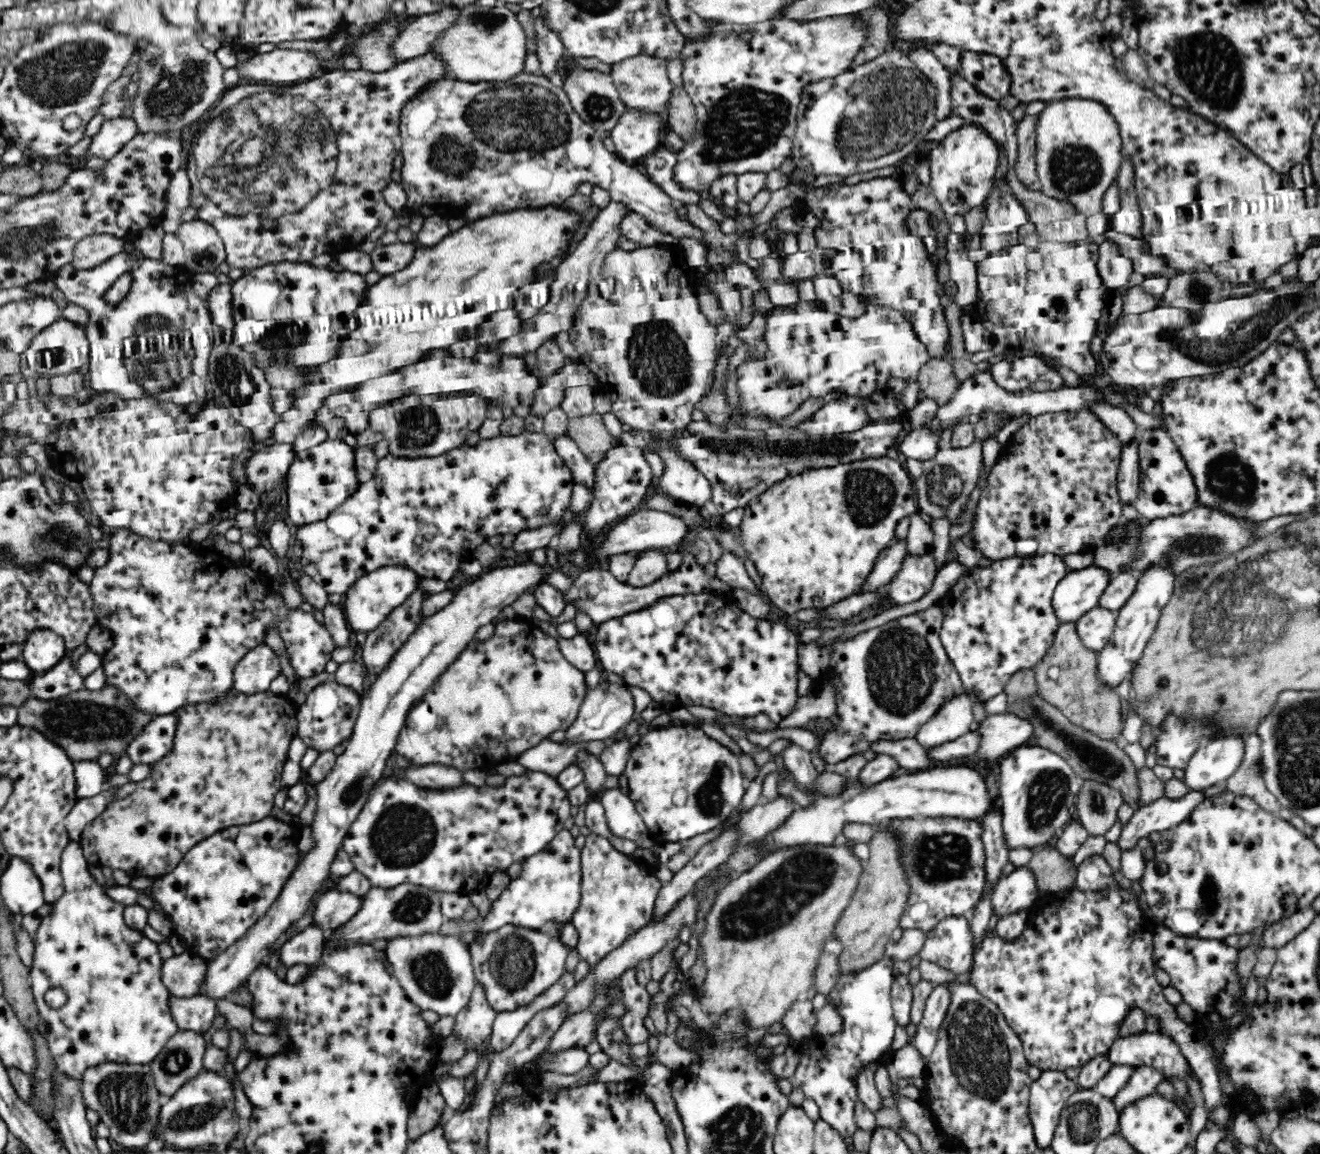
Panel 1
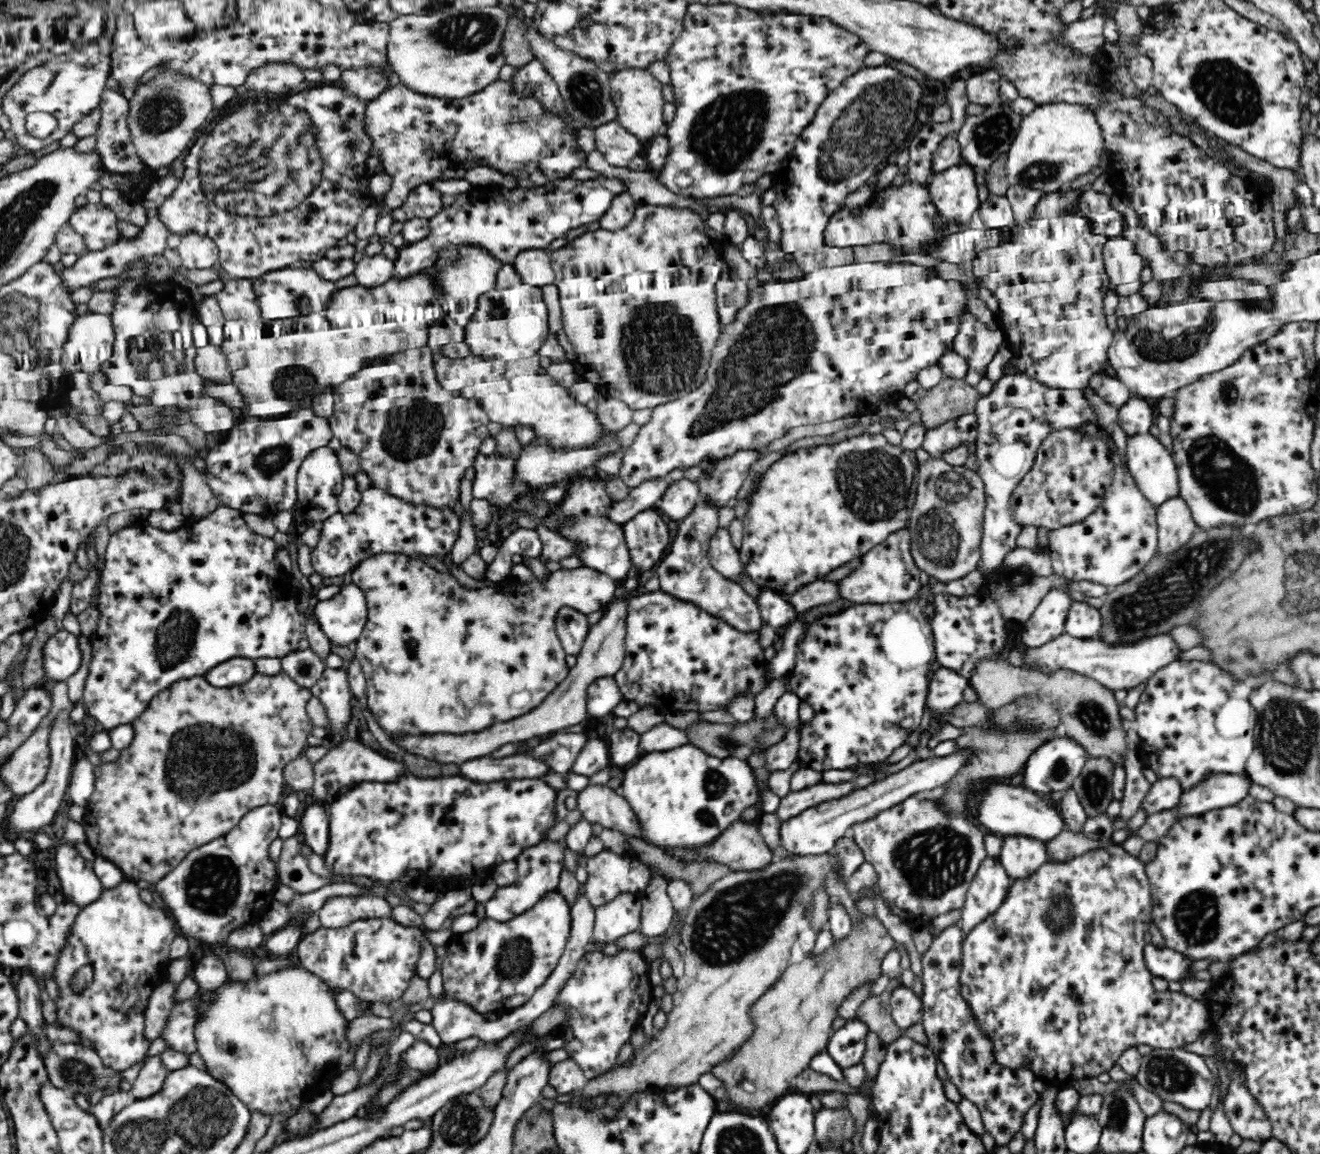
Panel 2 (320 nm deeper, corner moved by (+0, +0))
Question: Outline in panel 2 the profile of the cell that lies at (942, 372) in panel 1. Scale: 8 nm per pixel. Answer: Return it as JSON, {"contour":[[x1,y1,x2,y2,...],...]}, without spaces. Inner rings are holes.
{"contour":[[944,376,937,386,915,403,915,410,920,412,922,422,929,429,972,413,978,399,976,388,968,385,964,379]]}

